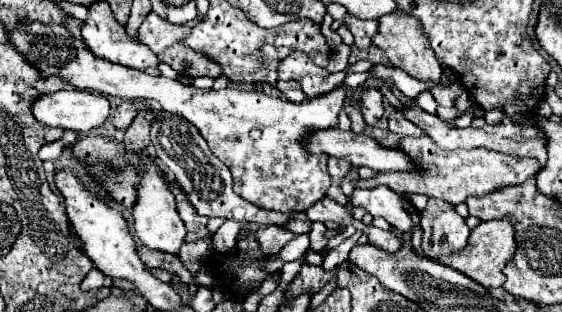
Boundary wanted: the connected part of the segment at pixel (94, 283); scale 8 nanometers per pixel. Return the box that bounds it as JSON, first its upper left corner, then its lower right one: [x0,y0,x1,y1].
[81,267,111,291]

